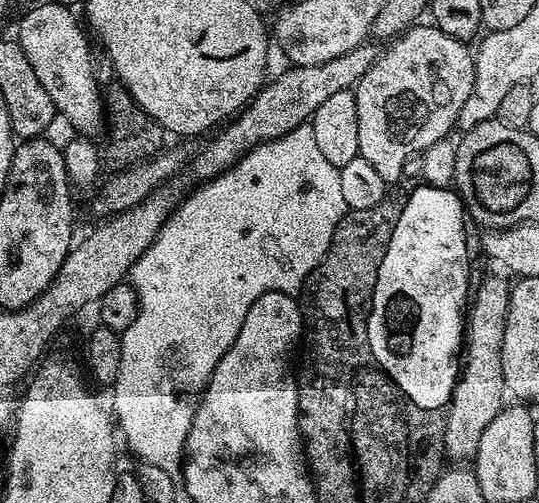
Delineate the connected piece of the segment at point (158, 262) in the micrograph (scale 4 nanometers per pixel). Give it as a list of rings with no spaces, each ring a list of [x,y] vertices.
[[[306,125],[291,129],[283,137],[253,147],[233,166],[219,175],[214,175],[212,179],[197,185],[201,187],[195,188],[186,199],[184,196],[178,202],[173,209],[173,214],[170,215],[155,237],[153,244],[141,254],[139,261],[135,261],[131,272],[131,282],[134,291],[137,293],[137,315],[131,321],[131,325],[125,331],[120,332],[121,360],[119,361],[119,377],[114,381],[111,388],[111,394],[113,394],[111,411],[115,416],[115,423],[120,434],[123,439],[123,434],[125,434],[130,449],[138,455],[136,458],[140,462],[155,465],[172,476],[178,474],[177,470],[182,470],[187,433],[191,433],[191,425],[195,421],[195,413],[201,403],[201,397],[205,393],[205,387],[209,383],[215,365],[223,357],[223,353],[227,353],[227,349],[231,349],[231,345],[247,317],[247,309],[251,309],[251,305],[255,301],[259,301],[259,297],[263,297],[263,293],[268,291],[282,291],[288,295],[300,292],[304,288],[309,274],[321,264],[321,259],[327,253],[335,229],[341,218],[347,213],[343,201],[343,189],[339,185],[340,176],[339,168],[331,165],[331,161],[327,161],[327,157],[323,157],[319,145],[315,145],[315,133],[312,126]]]

